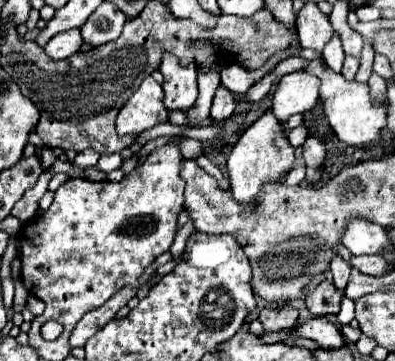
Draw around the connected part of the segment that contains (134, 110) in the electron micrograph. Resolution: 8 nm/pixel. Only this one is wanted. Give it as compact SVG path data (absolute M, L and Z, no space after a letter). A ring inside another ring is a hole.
M149 75L139 89L127 99L117 115L117 133L141 133L157 123L167 121L167 109L163 107L163 87Z

